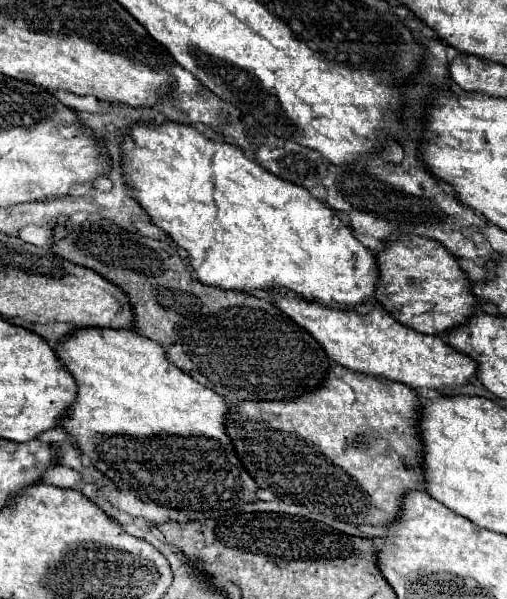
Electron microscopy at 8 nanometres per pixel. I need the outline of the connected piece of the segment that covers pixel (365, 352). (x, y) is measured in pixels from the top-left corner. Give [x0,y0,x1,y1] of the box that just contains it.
[273,292,477,390]

